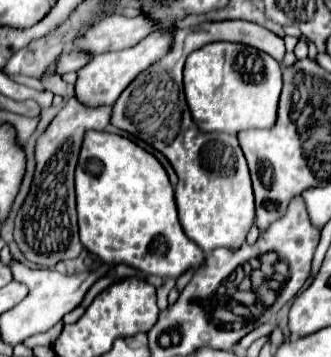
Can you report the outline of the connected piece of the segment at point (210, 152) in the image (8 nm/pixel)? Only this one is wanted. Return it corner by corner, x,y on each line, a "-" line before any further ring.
219,21
219,23
203,23
199,27
183,27
181,31
175,33
175,41
173,41
173,49
171,53
167,53
159,63
155,63
153,67
149,67
147,71
143,71
117,99
115,103
115,111
111,117
111,123
139,139
143,139
145,143
149,143
151,147
155,147
157,151
161,151
171,165
177,171
179,183
175,187
175,203
177,203
177,211
179,211
179,221
181,227
185,231
185,235
195,241
205,255
213,253
217,247
227,247
231,251
237,251
243,243
245,237
249,233
249,229
255,223
255,199
253,199
253,187
251,187
251,177
249,177
249,167
245,161
245,155
241,151
239,139
227,133
203,133
197,129
197,125
191,119
189,107
185,103
185,95
183,95
183,81
181,81
181,71
185,65
185,59
191,51
201,49
207,43
213,41
233,41
233,43
245,43
251,45
255,49
261,49
265,53
269,53
273,59
277,59
279,63
283,63
285,59
285,43
281,37
277,37
275,33
271,33
269,29
257,25
257,23
249,23
249,21

